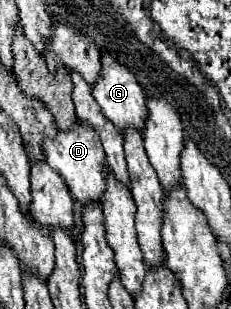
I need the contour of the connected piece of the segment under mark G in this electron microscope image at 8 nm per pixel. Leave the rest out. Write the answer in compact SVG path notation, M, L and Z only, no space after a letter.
M102 51L102 69L100 69L100 77L98 83L94 85L94 99L98 101L98 105L102 107L104 115L120 129L124 131L126 127L134 127L134 129L142 129L144 127L144 117L146 117L146 95L140 87L140 83L136 81L136 75L122 65L110 51Z

